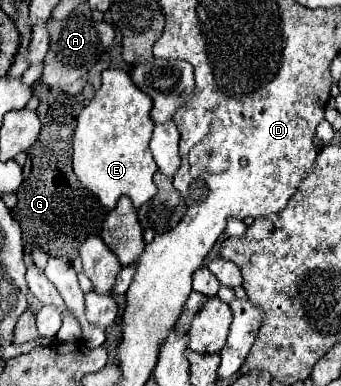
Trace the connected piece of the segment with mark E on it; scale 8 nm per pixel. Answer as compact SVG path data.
M104 70L102 86L78 116L72 142L74 174L82 186L90 190L108 210L116 206L120 196L128 196L132 204L140 208L156 194L152 176L158 168L148 146L154 128L150 110L152 98L134 86L128 72Z

